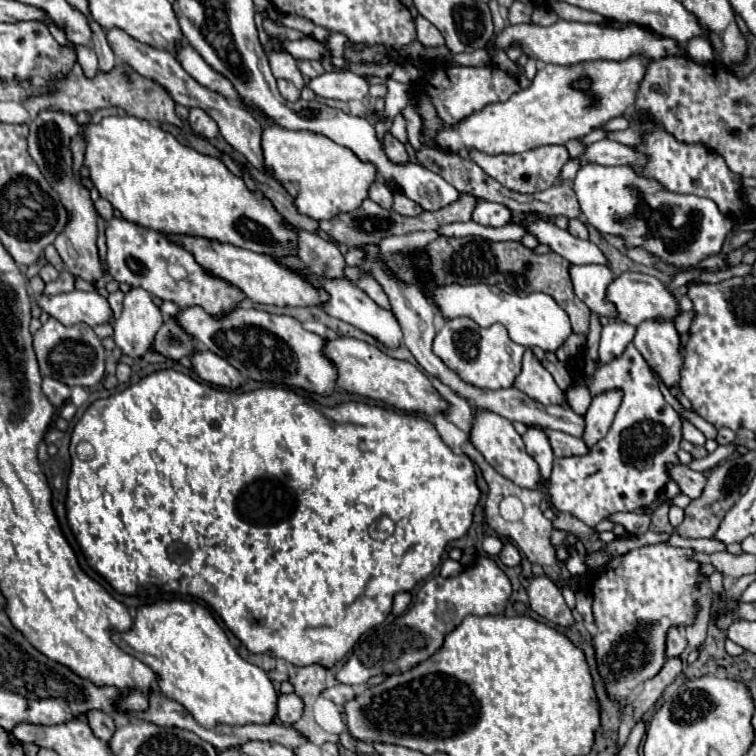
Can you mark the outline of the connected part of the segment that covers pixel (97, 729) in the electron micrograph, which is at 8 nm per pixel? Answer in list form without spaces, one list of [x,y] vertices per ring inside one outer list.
[[[89,710],[87,712],[87,724],[89,728],[93,730],[93,734],[103,740],[103,742],[109,742],[109,738],[113,736],[115,732],[115,724],[113,724],[113,716],[111,714],[105,714],[101,710]]]

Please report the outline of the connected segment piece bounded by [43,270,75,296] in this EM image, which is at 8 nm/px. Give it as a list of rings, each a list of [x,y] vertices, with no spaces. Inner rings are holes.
[[[63,270],[59,280],[45,284],[43,294],[45,294],[45,296],[55,296],[55,294],[61,294],[61,292],[71,292],[73,288],[75,288],[75,286],[73,286],[73,276],[71,276],[67,270]]]

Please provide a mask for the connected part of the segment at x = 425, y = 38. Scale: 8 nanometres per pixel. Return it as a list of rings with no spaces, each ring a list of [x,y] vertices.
[[[417,16],[415,26],[417,26],[417,38],[425,46],[443,46],[445,44],[445,38],[441,36],[441,32],[429,20],[425,20],[423,16]]]

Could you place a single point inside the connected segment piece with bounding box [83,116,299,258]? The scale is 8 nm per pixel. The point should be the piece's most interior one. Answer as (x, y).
(154, 181)

